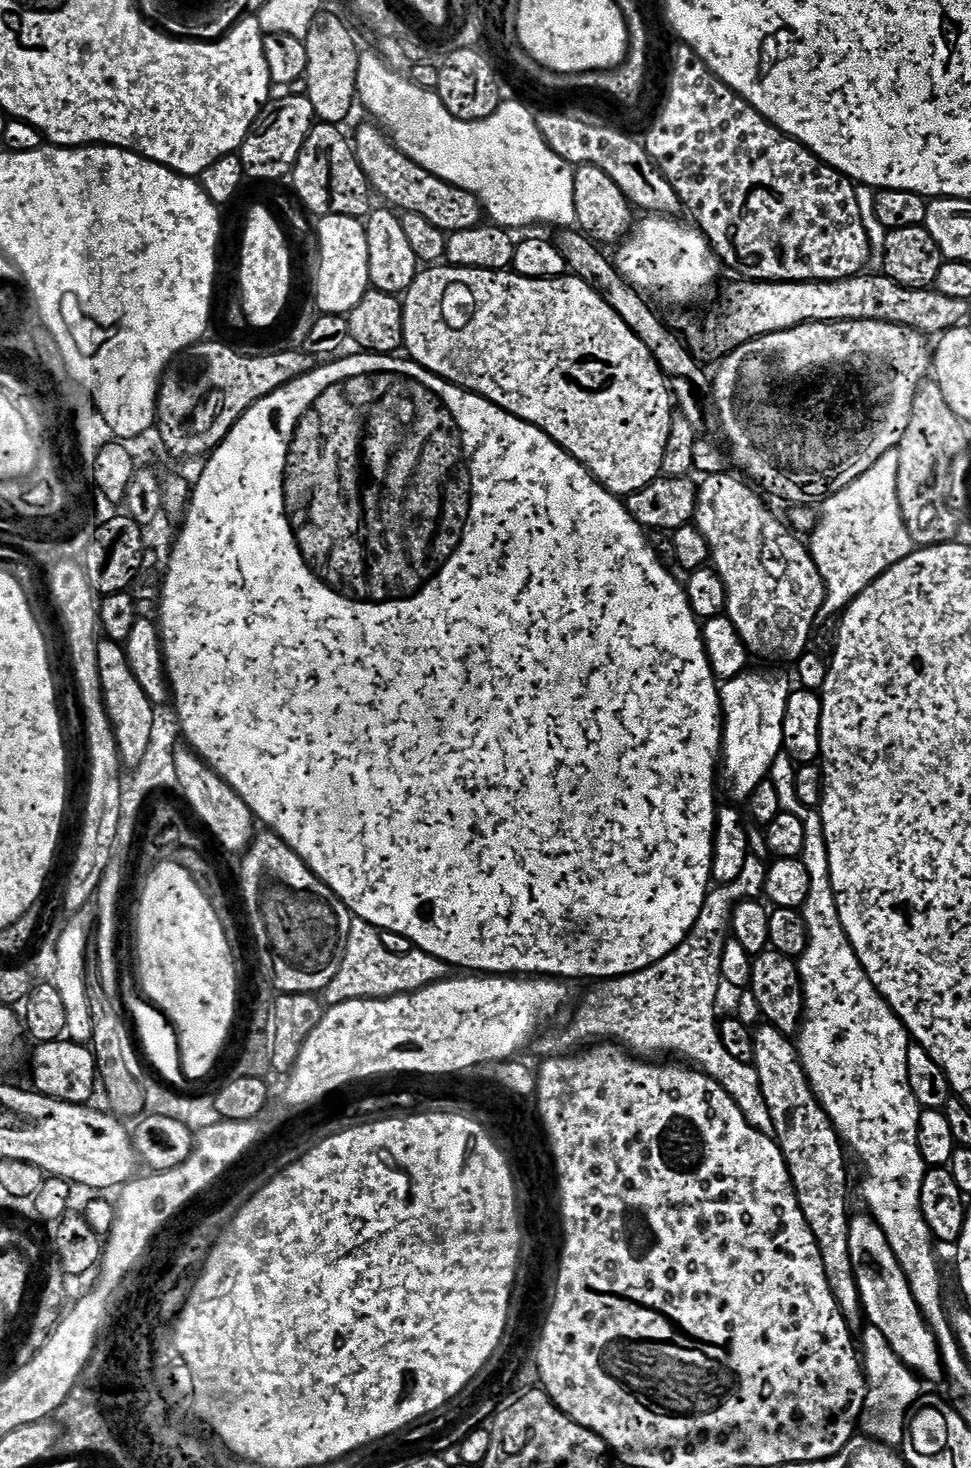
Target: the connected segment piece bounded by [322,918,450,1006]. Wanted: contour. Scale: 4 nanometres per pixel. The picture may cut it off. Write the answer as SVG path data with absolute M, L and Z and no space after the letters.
M353 918L350 934L346 934L346 946L338 966L338 974L322 993L325 1005L331 1006L351 1000L385 1000L391 996L406 996L439 980L447 980L450 966L438 958L419 950L391 952L384 945L385 937L370 922Z

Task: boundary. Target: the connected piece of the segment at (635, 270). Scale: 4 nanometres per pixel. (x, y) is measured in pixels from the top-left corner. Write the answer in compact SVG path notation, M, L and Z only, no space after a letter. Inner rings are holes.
M648 214L643 219L615 249L616 269L645 294L653 292L674 304L692 303L719 278L720 257L713 252L704 233L691 223L679 224L679 219L663 214Z

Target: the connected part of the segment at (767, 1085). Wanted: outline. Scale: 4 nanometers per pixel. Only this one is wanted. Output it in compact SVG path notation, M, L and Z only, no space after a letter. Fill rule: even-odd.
M770 1023L761 1025L760 1029L757 1027L752 1033L753 1063L758 1070L762 1098L766 1098L766 1107L770 1109L770 1119L774 1122L772 1136L784 1155L802 1218L806 1218L810 1234L814 1234L814 1242L818 1242L822 1270L826 1270L826 1282L830 1282L830 1290L848 1327L860 1330L865 1327L866 1315L858 1292L858 1278L854 1278L854 1262L850 1262L849 1157L846 1155L846 1145L806 1078L806 1070L800 1064L797 1041L782 1034L782 1030Z

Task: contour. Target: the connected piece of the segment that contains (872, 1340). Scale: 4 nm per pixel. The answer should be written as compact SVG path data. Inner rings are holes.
M868 1326L863 1329L862 1335L862 1367L866 1373L868 1389L862 1417L863 1435L882 1444L903 1445L909 1415L922 1396L921 1377L905 1364L904 1359L890 1346L890 1342L886 1342L882 1330Z

